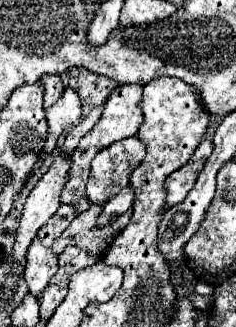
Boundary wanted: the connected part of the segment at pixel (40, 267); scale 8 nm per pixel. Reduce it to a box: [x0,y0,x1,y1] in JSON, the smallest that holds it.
[25,237,57,297]

